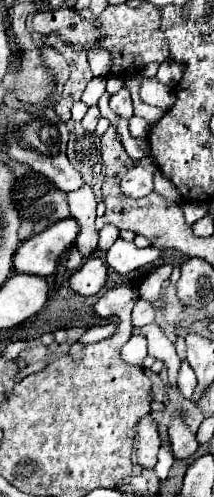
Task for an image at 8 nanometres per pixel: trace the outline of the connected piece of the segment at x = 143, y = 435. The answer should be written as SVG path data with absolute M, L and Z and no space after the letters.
M150 414L138 420L134 428L134 446L138 464L144 468L154 468L156 454L160 448L160 436L158 436L158 424Z

